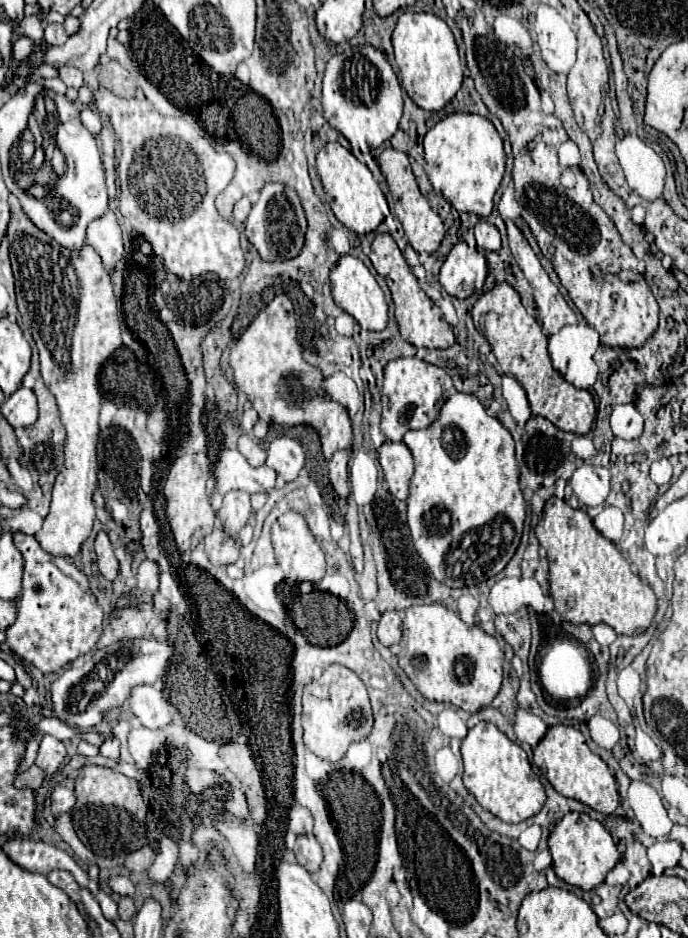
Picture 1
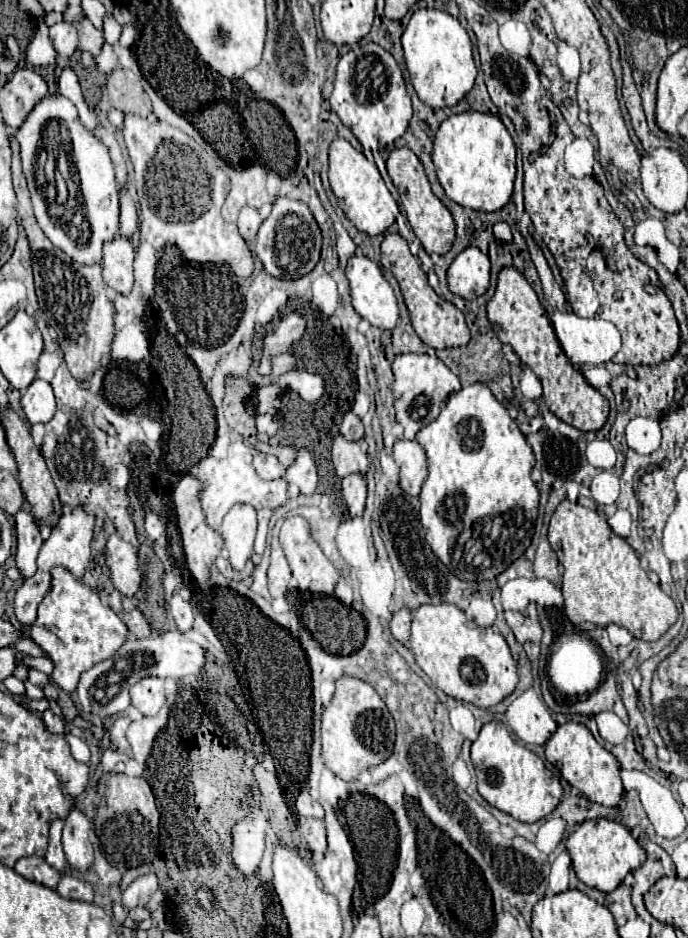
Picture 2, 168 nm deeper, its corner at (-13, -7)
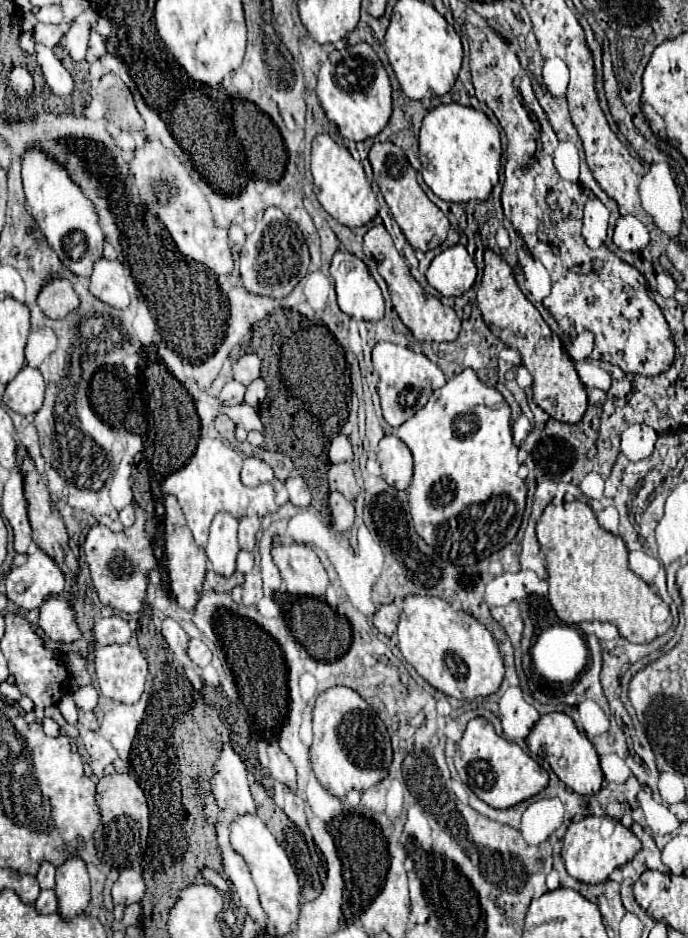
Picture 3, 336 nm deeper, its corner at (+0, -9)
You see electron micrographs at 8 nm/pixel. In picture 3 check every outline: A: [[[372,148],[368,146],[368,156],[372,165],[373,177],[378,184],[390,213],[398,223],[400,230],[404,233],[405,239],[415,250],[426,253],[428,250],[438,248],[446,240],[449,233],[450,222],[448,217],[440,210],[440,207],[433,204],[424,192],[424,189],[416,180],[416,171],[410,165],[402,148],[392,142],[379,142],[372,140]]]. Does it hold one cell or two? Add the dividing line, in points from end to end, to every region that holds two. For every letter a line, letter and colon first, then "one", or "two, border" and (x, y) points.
A: one

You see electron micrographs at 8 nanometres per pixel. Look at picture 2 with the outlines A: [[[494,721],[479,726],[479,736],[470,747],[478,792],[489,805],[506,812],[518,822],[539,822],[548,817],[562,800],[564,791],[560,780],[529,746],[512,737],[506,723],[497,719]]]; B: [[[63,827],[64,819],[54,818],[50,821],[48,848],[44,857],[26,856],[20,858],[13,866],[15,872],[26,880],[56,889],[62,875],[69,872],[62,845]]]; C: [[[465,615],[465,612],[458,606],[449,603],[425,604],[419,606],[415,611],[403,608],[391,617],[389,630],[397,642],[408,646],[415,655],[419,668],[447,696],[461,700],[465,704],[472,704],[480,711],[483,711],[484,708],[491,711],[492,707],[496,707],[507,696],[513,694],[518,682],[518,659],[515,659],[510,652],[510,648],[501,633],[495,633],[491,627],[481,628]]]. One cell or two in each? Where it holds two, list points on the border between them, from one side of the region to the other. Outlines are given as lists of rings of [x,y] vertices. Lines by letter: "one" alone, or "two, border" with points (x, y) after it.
A: one
B: two, border (44, 856), (55, 868), (63, 873)
C: two, border (412, 611), (410, 637), (407, 645)

